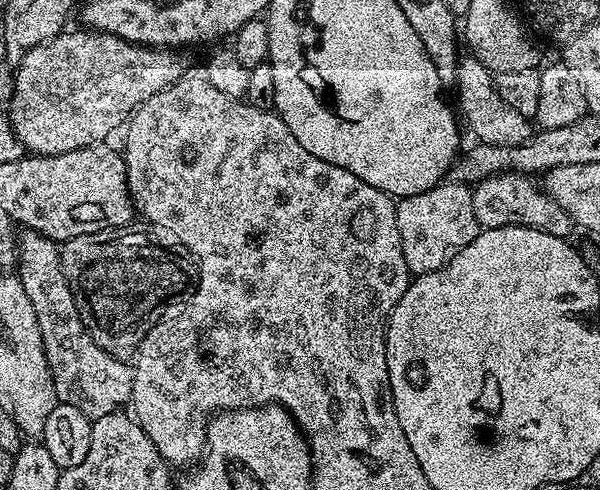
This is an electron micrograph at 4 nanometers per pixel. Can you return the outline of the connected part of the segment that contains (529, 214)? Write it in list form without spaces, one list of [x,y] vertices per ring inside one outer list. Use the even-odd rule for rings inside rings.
[[[504,172],[493,174],[476,183],[472,187],[472,192],[473,211],[478,227],[494,230],[504,226],[526,226],[539,232],[547,232],[551,236],[568,239],[569,233],[575,230],[575,224],[569,218],[569,213],[559,208],[559,204],[555,204],[555,200],[551,200],[551,196],[533,181],[534,179],[527,174]]]

